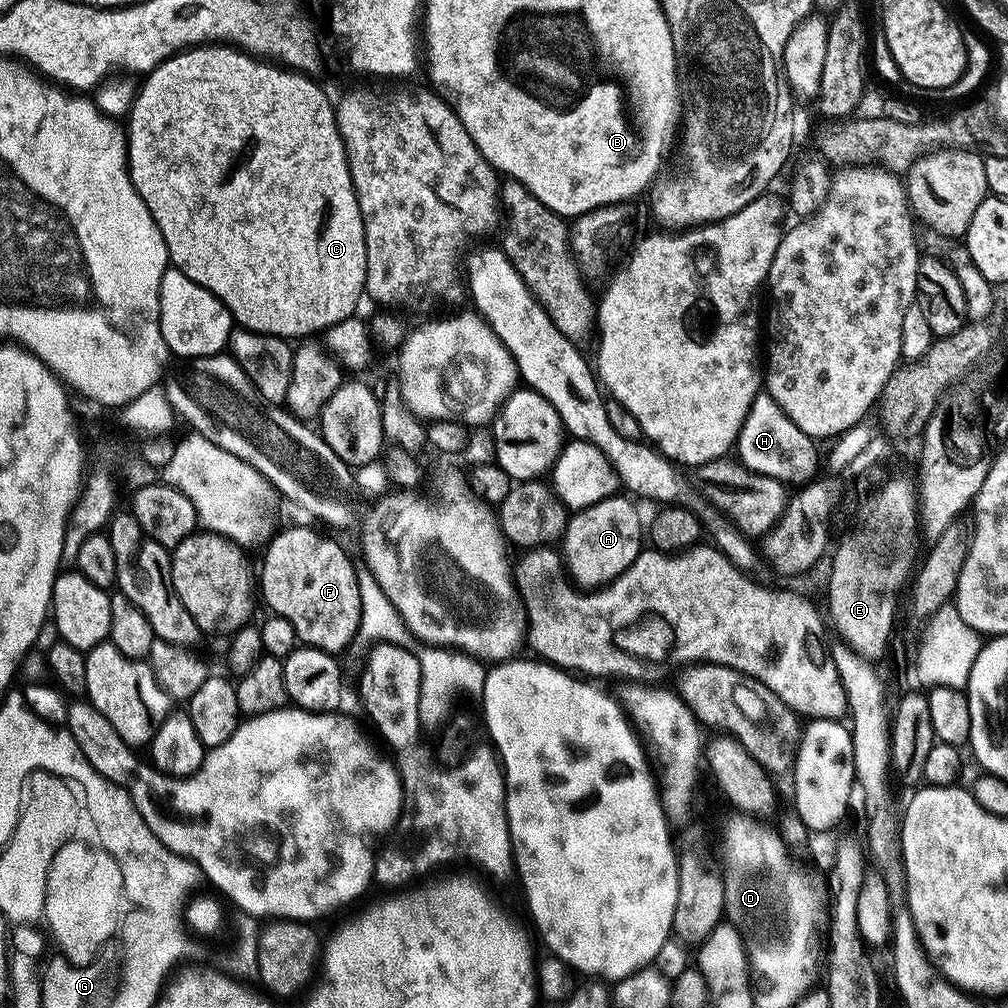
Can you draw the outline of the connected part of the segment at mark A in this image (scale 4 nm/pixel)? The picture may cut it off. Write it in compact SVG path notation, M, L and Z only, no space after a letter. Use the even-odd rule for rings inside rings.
M617 494L589 508L579 509L569 519L562 537L562 545L564 544L564 548L562 547L562 564L573 585L584 590L599 590L619 578L636 561L636 557L642 551L640 516L636 513L636 508L631 502L633 503L627 495Z

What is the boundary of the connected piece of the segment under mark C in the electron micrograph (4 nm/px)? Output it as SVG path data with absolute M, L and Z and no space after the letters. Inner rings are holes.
M192 46L187 50L179 52L176 56L171 56L169 60L163 60L159 66L153 68L151 72L143 77L144 85L140 88L140 93L136 96L136 101L130 104L130 114L132 117L126 123L126 167L130 178L134 182L134 190L146 202L146 210L154 218L158 230L162 230L162 238L166 242L168 259L171 267L176 268L186 278L191 278L193 282L198 282L198 286L206 286L210 294L214 294L221 302L232 311L232 319L239 327L249 328L251 332L261 332L267 336L282 336L293 338L292 336L306 336L310 332L321 333L333 327L338 322L345 320L347 316L353 315L360 304L360 296L365 295L364 283L366 282L366 234L364 233L364 223L362 222L362 210L358 210L358 198L356 191L352 188L352 179L348 170L348 159L344 154L344 140L338 134L336 126L336 113L333 101L328 101L328 96L319 88L317 81L311 76L305 76L302 72L293 72L283 66L277 66L272 62L261 62L257 57L232 46Z

